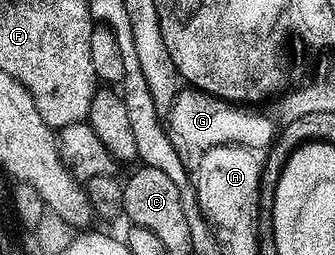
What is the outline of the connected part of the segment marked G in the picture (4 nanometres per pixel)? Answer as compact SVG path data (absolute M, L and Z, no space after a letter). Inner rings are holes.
M182 87L167 117L167 131L171 138L171 146L175 146L175 154L179 154L179 162L183 162L185 168L195 170L203 154L207 154L207 150L215 150L215 146L224 144L268 149L275 139L273 120L261 112L253 111L257 110L201 92L197 88Z

